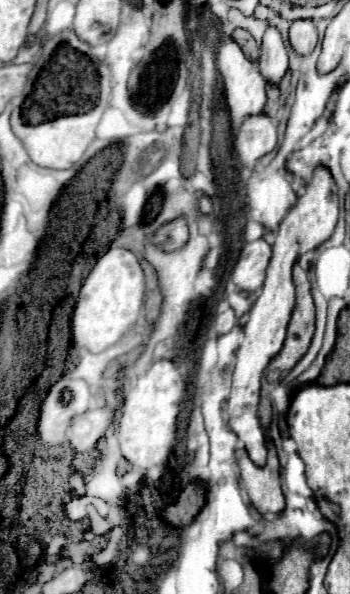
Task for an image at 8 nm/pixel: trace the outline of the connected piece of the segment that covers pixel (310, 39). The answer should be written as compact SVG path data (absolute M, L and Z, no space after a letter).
M293 20L289 40L297 54L309 54L317 44L317 28L313 20Z

